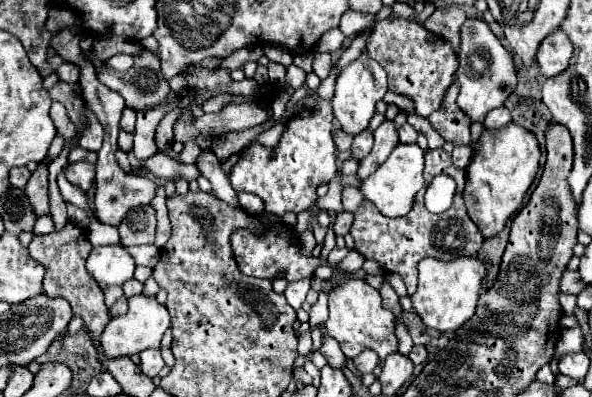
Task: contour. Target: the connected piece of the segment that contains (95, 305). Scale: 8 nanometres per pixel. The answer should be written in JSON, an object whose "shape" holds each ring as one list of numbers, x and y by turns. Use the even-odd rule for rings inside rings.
{"shape":[[69,223,61,231,47,233,47,235,35,235,33,241,29,243,31,257,45,267,43,295,67,299,73,313,83,317,89,333,93,335,93,345,97,347,97,337,101,337,101,329,105,327,105,323,109,323,109,311,103,303,103,291,101,291,99,283,93,281,85,269,85,259,87,259,89,251,91,251,91,245,87,243,85,229,73,227]]}

